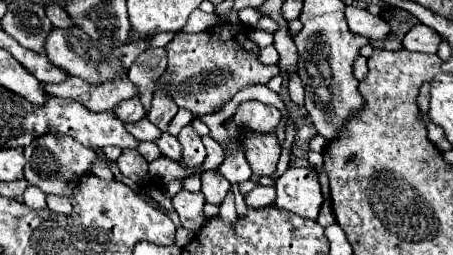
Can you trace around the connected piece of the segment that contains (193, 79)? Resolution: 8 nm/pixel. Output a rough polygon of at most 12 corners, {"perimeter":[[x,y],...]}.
{"perimeter":[[247,27],[177,33],[169,87],[193,115],[215,113],[279,67],[257,61]]}

